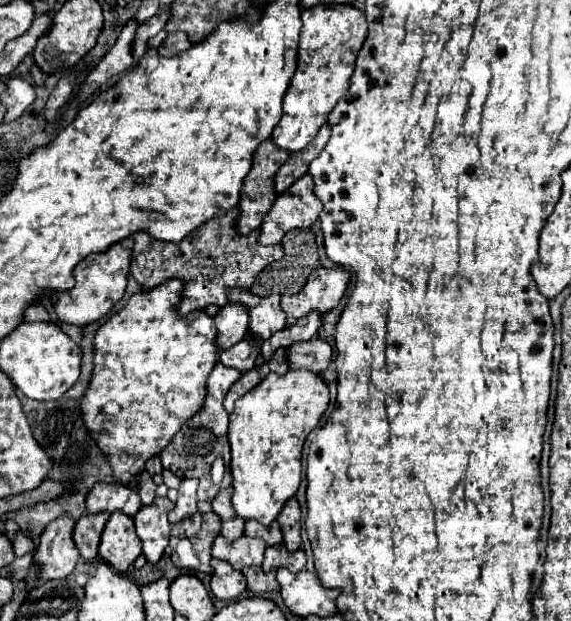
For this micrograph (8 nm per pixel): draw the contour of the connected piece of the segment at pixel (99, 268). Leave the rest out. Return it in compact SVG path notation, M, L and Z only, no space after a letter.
M121 243L111 245L103 253L95 253L85 257L73 271L77 285L71 291L57 293L55 299L55 313L61 323L71 323L77 327L85 327L97 319L101 319L125 293L127 273L131 263L131 251L125 249Z

